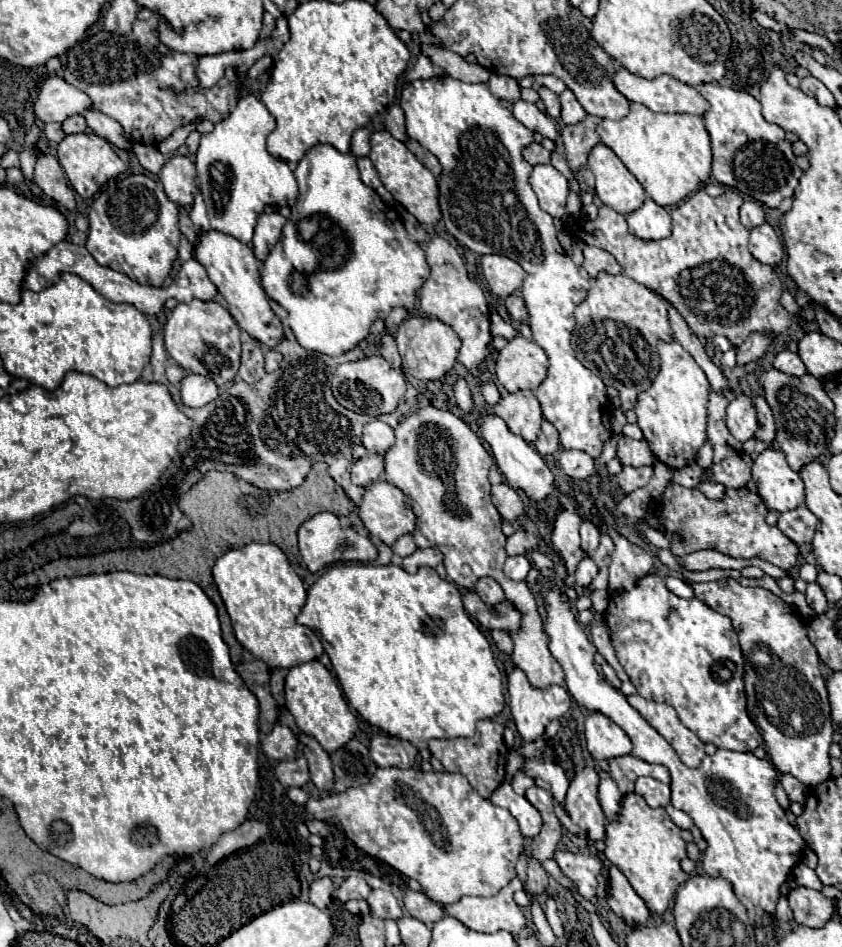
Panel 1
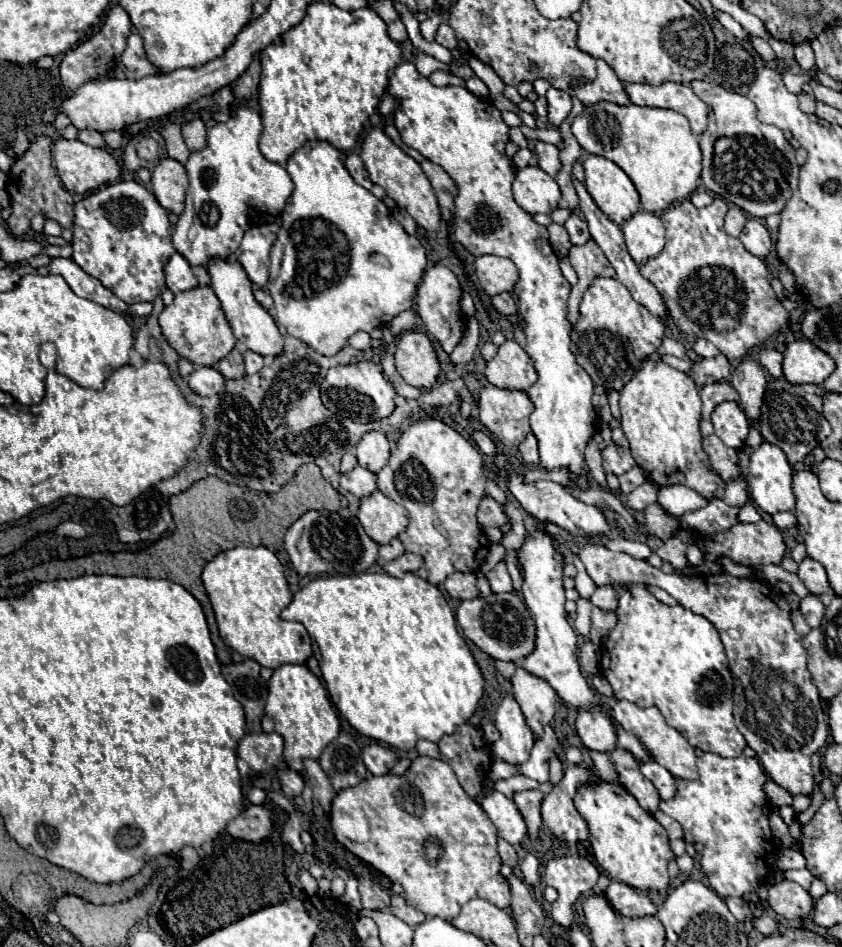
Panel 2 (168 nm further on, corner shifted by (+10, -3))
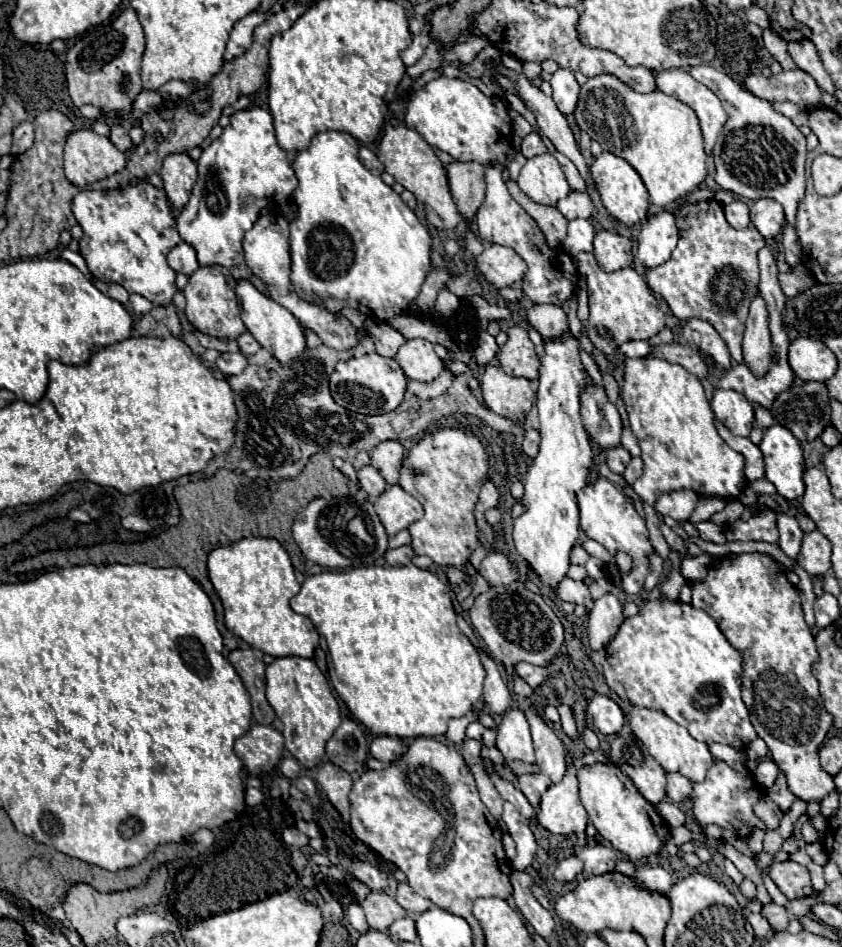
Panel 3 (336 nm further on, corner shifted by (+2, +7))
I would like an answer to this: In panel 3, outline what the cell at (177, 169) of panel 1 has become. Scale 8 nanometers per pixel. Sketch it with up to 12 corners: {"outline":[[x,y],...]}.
{"outline":[[169,154],[159,172],[165,194],[183,208],[197,180],[187,154]]}

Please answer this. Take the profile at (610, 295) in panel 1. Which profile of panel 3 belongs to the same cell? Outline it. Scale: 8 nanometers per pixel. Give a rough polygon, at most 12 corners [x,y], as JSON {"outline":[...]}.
{"outline":[[585,268],[587,336],[613,358],[627,340],[665,328],[647,280],[633,268]]}

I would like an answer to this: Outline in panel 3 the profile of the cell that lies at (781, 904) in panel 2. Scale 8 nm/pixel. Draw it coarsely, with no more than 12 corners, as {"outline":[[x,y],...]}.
{"outline":[[793,860],[769,876],[789,900],[813,894],[809,870]]}

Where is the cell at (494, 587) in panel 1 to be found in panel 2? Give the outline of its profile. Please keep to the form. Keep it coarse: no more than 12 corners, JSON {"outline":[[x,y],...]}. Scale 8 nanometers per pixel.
{"outline":[[473,572],[451,574],[445,590],[455,600],[479,598]]}

